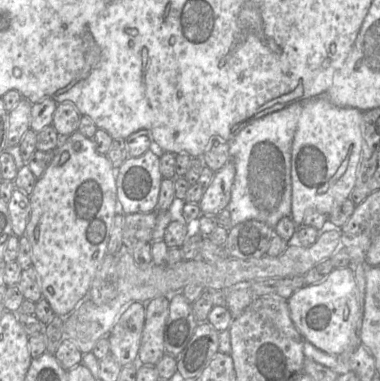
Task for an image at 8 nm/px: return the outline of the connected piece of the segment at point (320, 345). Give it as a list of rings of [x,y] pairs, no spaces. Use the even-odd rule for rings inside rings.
[[[352,267],[334,268],[327,277],[299,288],[288,299],[288,306],[297,330],[318,349],[338,356],[347,348],[357,348],[361,344],[357,333],[357,286]]]

